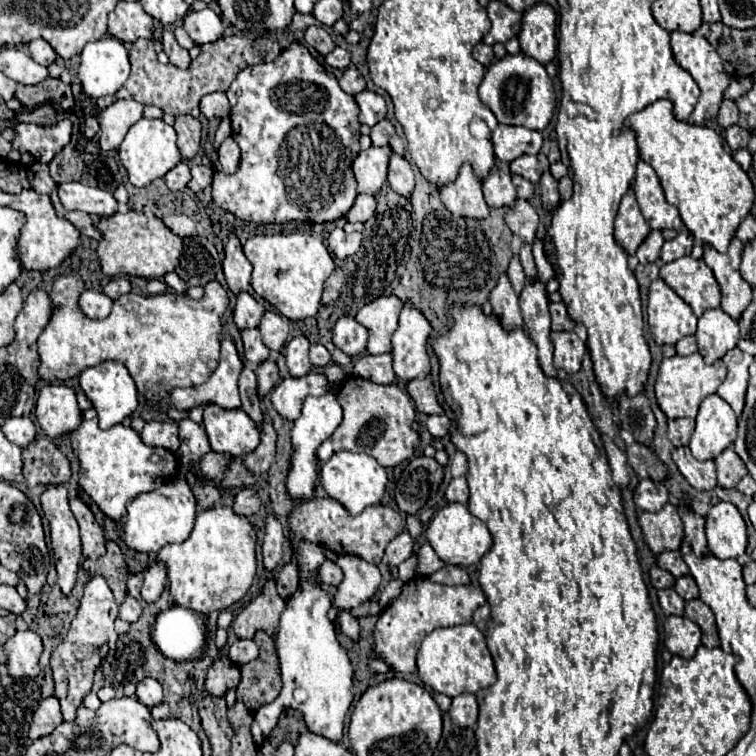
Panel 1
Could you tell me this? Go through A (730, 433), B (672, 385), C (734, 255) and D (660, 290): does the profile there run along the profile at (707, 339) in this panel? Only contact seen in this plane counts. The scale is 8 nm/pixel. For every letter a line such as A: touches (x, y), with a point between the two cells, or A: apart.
A: apart
B: touches (704, 361)
C: touches (728, 314)
D: touches (696, 325)

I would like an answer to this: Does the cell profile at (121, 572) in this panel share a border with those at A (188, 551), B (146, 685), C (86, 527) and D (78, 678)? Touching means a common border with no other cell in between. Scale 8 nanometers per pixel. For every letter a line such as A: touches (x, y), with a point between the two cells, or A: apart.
A: apart
B: apart
C: touches (98, 557)
D: touches (109, 587)

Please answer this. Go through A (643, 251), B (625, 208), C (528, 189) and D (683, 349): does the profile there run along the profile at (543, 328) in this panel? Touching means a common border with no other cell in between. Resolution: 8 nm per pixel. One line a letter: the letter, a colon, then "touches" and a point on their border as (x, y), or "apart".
A: apart
B: apart
C: apart
D: apart

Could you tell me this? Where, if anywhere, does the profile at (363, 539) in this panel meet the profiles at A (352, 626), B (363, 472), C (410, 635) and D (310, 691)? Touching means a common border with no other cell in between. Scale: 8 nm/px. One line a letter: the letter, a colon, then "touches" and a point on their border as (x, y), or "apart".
A: apart
B: touches (345, 507)
C: apart
D: touches (309, 541)

